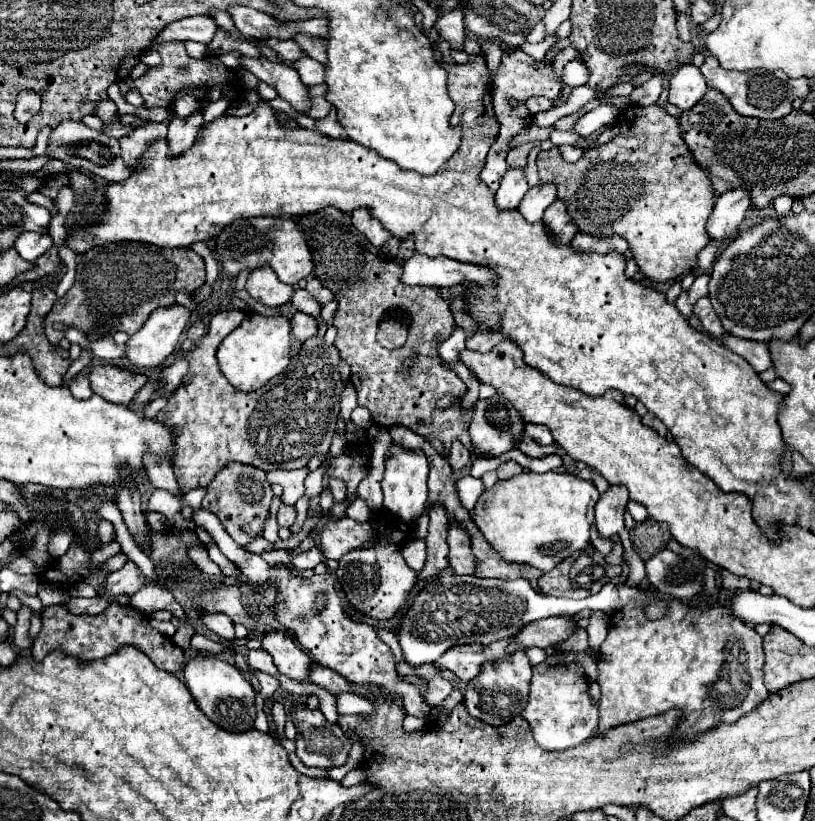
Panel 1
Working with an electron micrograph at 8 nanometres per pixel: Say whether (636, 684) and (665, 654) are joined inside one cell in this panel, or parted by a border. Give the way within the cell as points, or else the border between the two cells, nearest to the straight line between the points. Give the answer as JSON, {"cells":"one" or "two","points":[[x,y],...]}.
{"cells":"one","points":[[653,650]]}

